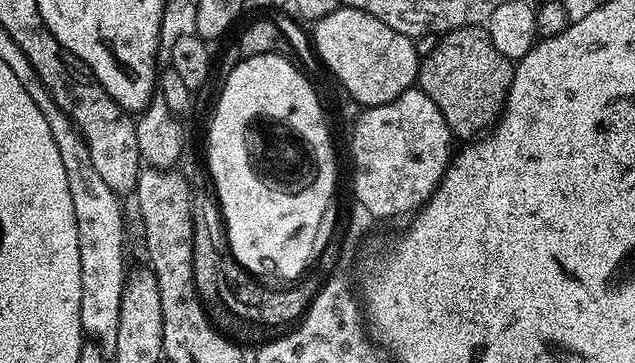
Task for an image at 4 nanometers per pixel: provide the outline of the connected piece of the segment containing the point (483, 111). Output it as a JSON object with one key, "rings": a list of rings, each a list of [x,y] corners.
{"rings":[[[463,26],[439,35],[434,52],[420,60],[418,89],[442,112],[442,120],[457,139],[483,135],[499,119],[512,83],[513,59],[494,48],[484,26]]]}

